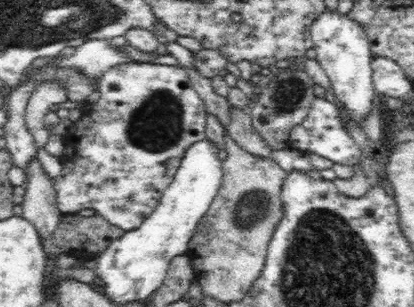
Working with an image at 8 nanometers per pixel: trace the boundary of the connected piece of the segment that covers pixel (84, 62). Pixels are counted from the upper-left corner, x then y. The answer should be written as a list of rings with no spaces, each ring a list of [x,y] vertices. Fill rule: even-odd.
[[[108,39],[88,40],[76,48],[73,56],[55,60],[54,63],[44,67],[74,68],[80,74],[100,80],[106,72],[118,64],[136,62],[136,60],[130,59],[128,55],[114,50],[109,41]]]

